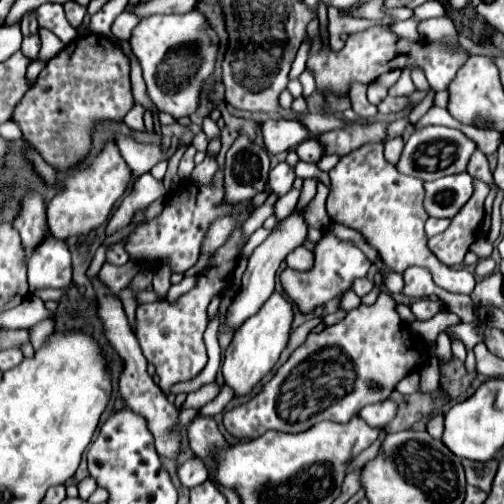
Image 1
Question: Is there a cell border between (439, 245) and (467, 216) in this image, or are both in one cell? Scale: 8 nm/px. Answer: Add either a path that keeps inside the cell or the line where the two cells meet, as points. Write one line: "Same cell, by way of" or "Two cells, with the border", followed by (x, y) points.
Same cell, by way of (453, 228)

